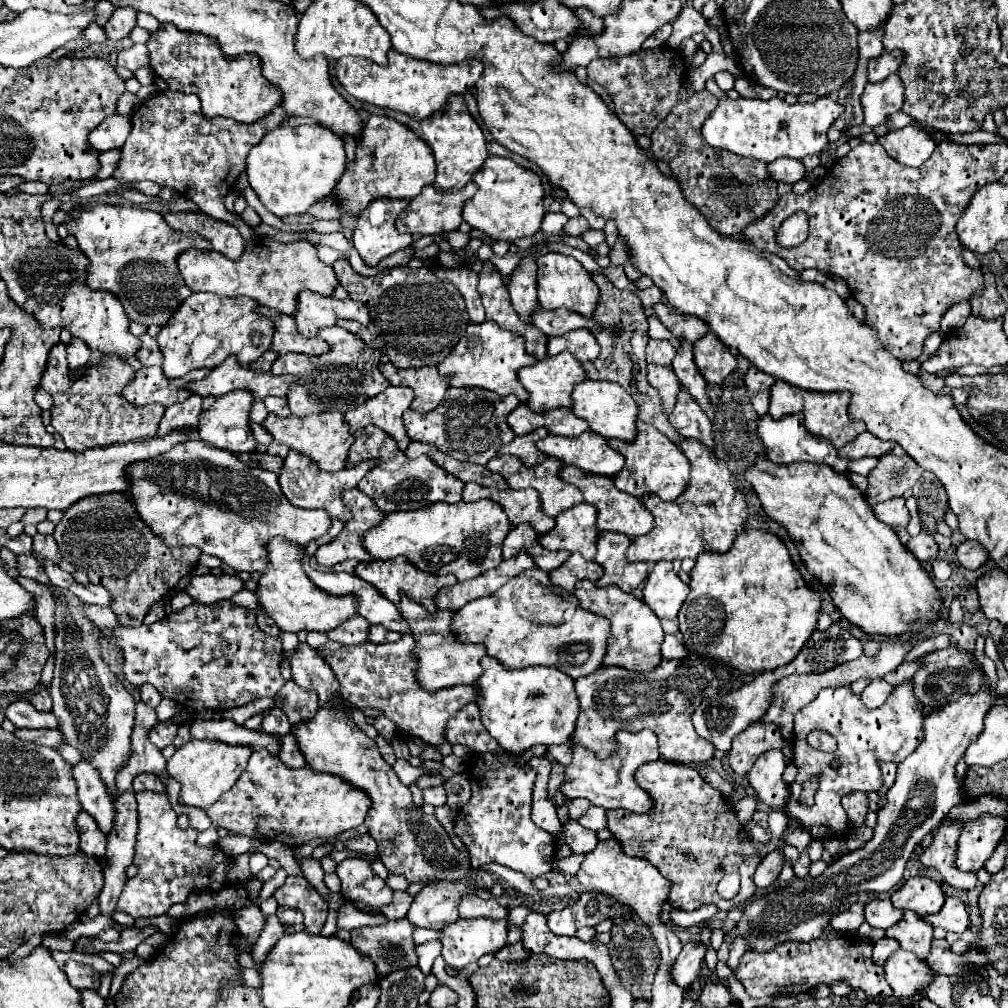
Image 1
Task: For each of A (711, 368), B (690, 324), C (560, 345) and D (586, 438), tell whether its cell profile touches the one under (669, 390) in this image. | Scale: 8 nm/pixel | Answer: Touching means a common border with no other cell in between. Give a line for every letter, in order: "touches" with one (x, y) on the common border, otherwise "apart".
A: apart
B: apart
C: apart
D: apart

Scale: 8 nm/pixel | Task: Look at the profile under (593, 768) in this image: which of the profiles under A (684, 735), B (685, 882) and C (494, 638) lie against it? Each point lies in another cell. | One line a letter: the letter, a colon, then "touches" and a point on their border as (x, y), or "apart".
A: touches (614, 742)
B: touches (642, 789)
C: apart

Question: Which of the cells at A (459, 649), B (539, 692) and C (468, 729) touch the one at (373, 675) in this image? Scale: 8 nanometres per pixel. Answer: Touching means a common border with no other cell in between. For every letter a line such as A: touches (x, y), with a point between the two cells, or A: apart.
A: touches (416, 668)
B: touches (477, 693)
C: touches (452, 716)

